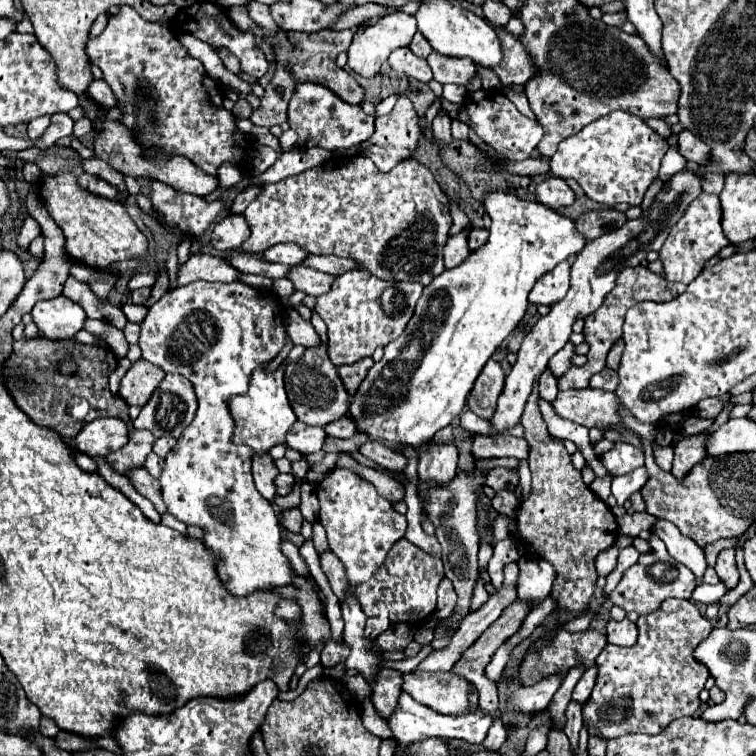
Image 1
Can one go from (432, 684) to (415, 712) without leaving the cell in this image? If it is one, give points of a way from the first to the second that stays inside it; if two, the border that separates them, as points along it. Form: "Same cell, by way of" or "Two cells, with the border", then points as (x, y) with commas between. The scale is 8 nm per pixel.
Two cells, with the border (402, 691), (409, 693), (418, 703), (427, 705), (430, 709), (442, 713), (442, 715), (459, 717), (475, 712)

